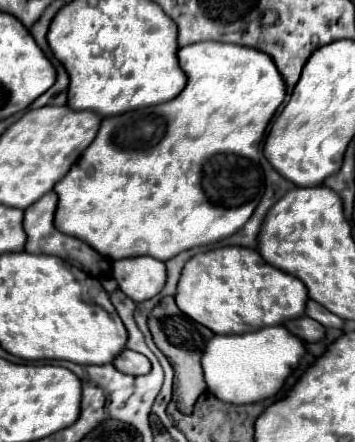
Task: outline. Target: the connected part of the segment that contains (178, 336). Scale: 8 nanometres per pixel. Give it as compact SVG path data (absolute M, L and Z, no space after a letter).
M163 297L161 303L149 313L149 329L157 343L157 347L169 357L173 369L175 369L175 385L173 385L173 401L177 403L177 409L185 415L191 415L195 401L205 393L205 381L203 381L203 369L201 369L201 355L207 345L207 341L215 335L211 329L199 325L197 321L189 319L177 305L173 297Z

